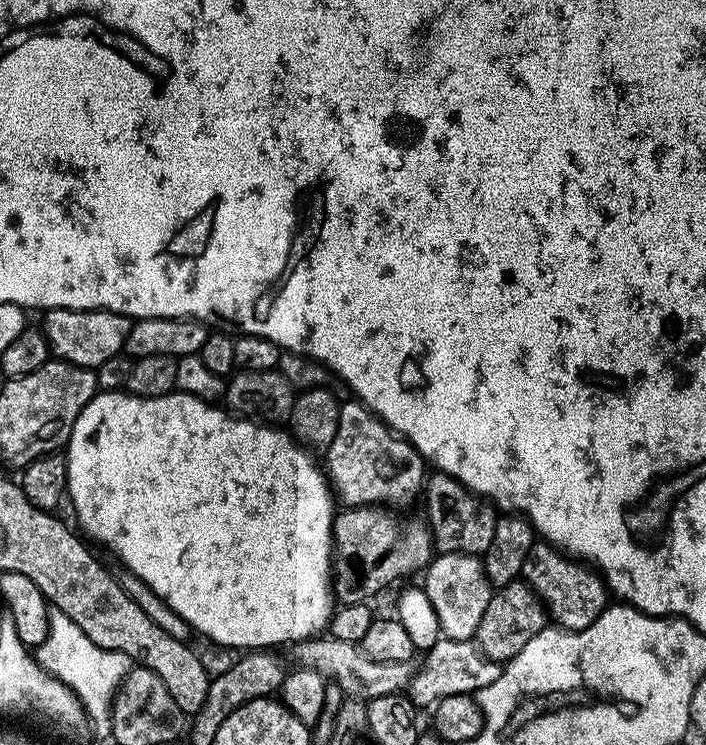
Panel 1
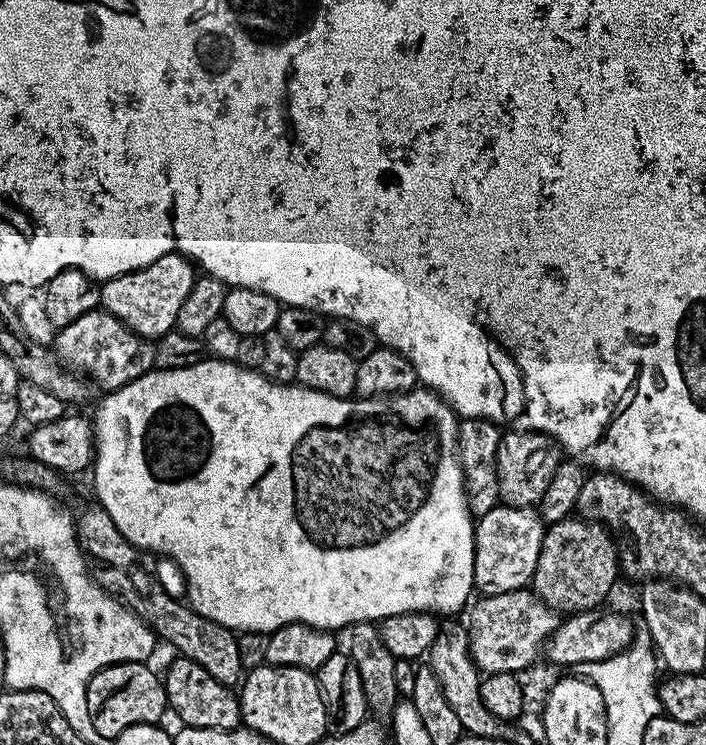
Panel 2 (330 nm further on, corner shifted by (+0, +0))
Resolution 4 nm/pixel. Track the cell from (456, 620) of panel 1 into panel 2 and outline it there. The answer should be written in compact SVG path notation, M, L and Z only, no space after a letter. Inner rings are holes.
M498 506L490 514L475 521L474 531L474 588L480 596L506 594L528 588L538 566L542 538L546 525L535 507L510 508Z

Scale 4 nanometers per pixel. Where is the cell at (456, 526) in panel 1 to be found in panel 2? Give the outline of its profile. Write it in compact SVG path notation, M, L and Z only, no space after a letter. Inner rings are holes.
M527 430L505 431L498 444L498 490L501 501L510 508L530 508L539 505L561 459L560 443L553 436Z

